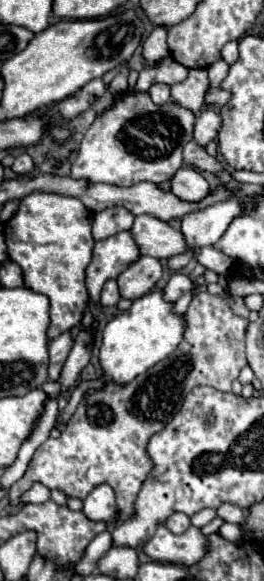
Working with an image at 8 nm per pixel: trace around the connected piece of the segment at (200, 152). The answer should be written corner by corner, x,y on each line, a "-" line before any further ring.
193,140
191,142
187,142
187,146
185,146
185,156
183,156
183,160
185,160
185,164
193,164
193,166
197,166
199,170
207,170
207,172
225,172
225,170
229,170
231,172
231,168
227,168
227,166
223,166
215,156
209,156
203,148
199,148

